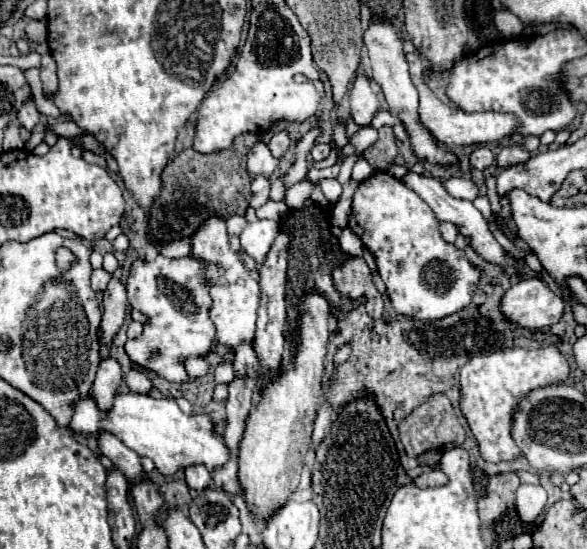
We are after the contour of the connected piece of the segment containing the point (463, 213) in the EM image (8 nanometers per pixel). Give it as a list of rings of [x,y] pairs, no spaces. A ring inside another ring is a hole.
[[[408,171],[408,173],[402,177],[402,183],[404,183],[406,187],[410,187],[414,193],[418,193],[418,195],[432,207],[432,211],[436,213],[436,217],[438,217],[440,221],[456,223],[456,225],[460,227],[460,233],[468,237],[470,245],[472,245],[486,261],[492,261],[492,263],[496,263],[496,265],[502,265],[502,267],[506,269],[506,273],[518,273],[518,261],[516,261],[516,259],[510,259],[510,257],[506,255],[506,251],[504,251],[504,249],[500,247],[500,243],[494,239],[494,235],[490,233],[490,229],[488,229],[488,225],[486,225],[482,213],[472,205],[472,201],[462,201],[462,199],[450,197],[440,181],[436,181],[434,177],[418,175],[418,173],[414,173],[414,171]]]

